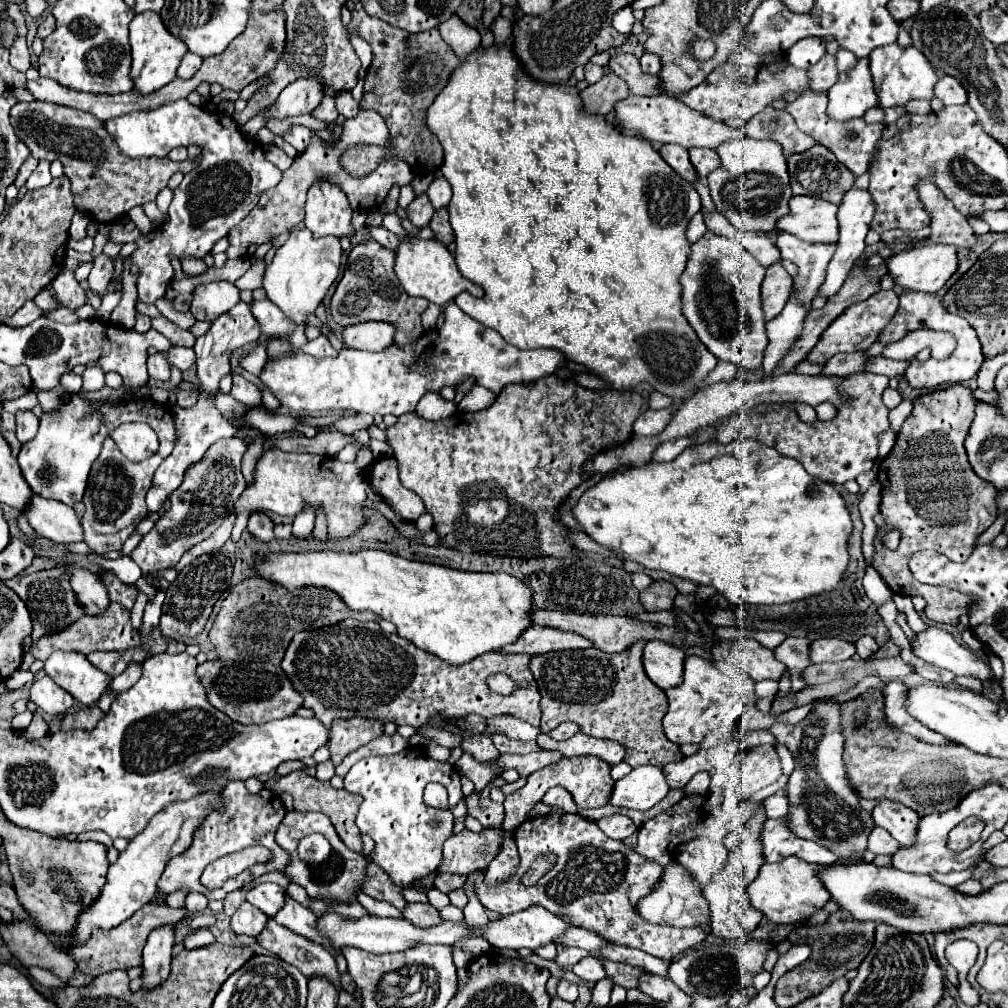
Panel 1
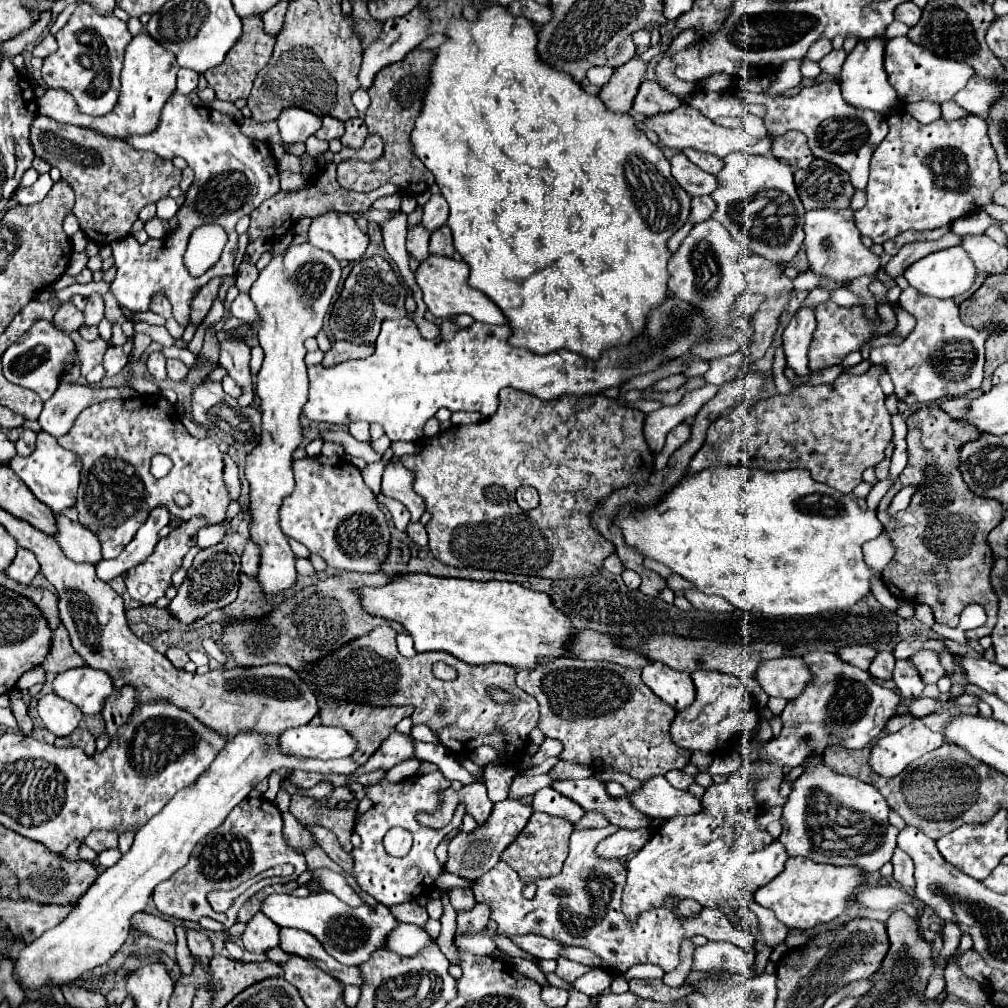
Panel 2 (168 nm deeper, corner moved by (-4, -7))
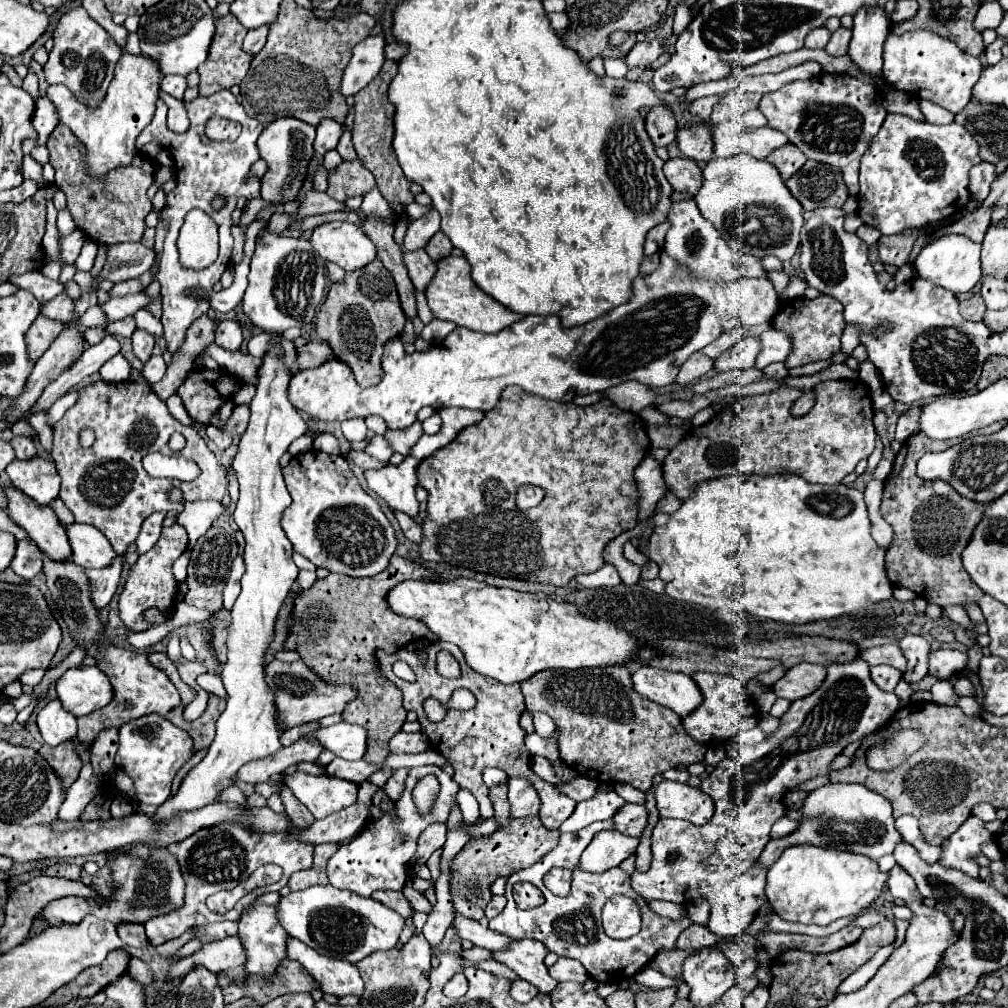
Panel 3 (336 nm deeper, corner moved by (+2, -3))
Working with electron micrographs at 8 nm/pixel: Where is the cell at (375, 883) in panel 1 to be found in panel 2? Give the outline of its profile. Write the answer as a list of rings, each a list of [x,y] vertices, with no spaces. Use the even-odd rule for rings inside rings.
[[[310,825],[308,829],[314,833],[318,845],[324,849],[324,853],[326,853],[332,861],[336,861],[336,863],[344,869],[346,875],[350,875],[350,867],[354,867],[354,857],[342,849],[342,845],[338,843],[336,835],[334,835],[330,829],[320,827],[320,825]]]

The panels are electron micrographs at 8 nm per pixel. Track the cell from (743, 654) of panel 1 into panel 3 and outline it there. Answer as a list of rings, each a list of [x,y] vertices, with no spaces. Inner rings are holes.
[[[800,663],[792,667],[778,683],[774,683],[774,693],[778,697],[784,697],[788,701],[802,699],[816,691],[820,683],[826,679],[826,667],[824,665],[812,665],[812,663]]]

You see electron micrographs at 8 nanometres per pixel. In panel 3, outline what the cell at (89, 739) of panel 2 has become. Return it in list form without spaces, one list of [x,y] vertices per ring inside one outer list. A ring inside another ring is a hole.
[[[66,741],[58,747],[42,745],[40,755],[44,755],[44,759],[52,767],[52,771],[56,771],[56,775],[64,783],[64,789],[68,789],[78,779],[82,763],[80,763],[80,757],[74,749],[74,741]]]

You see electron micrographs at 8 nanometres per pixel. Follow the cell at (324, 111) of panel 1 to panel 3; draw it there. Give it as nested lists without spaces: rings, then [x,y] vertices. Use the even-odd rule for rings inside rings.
[[[324,119],[316,131],[318,133],[316,133],[314,149],[316,149],[318,155],[324,155],[326,151],[330,151],[338,145],[338,139],[342,135],[342,125],[332,121],[332,119]]]

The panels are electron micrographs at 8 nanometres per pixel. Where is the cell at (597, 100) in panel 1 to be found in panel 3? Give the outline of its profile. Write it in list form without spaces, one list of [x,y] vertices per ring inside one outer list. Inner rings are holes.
[[[656,37],[652,41],[642,41],[642,43],[636,43],[630,53],[626,55],[626,63],[628,67],[642,67],[642,69],[648,69],[662,53],[664,53],[664,39]]]

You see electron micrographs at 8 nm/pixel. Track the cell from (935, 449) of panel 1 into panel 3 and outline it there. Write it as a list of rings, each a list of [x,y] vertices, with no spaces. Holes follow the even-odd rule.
[[[922,433],[906,439],[894,459],[894,469],[886,479],[880,513],[894,529],[892,543],[886,551],[888,577],[894,585],[908,587],[940,607],[978,601],[982,591],[976,583],[972,583],[972,579],[968,579],[968,573],[960,563],[960,555],[982,517],[984,505],[964,499],[944,481],[922,481],[916,475],[916,463],[926,451],[934,451],[934,441]]]

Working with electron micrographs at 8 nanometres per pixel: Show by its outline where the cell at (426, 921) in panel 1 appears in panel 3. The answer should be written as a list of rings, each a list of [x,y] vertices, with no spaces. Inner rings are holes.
[[[376,891],[374,899],[380,901],[380,903],[384,903],[386,907],[398,911],[402,917],[412,917],[410,903],[408,903],[406,897],[402,895],[402,891]]]

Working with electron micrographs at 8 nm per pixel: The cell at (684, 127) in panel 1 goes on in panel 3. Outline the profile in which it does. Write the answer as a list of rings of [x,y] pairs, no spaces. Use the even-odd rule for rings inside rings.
[[[738,123],[710,125],[712,139],[716,143],[716,157],[732,157],[738,153],[748,153],[756,159],[766,159],[774,149],[788,145],[788,137],[776,129],[760,127],[748,129]]]

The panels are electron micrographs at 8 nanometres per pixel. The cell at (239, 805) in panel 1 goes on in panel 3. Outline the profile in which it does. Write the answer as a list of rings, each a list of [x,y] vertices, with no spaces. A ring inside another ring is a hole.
[[[222,823],[222,825],[212,827],[212,829],[202,829],[202,831],[194,833],[192,837],[188,837],[186,841],[178,843],[178,845],[170,845],[168,851],[174,853],[180,861],[180,869],[182,869],[182,875],[184,875],[184,881],[186,881],[186,899],[184,899],[184,905],[180,909],[168,913],[168,915],[162,915],[162,917],[154,917],[144,925],[146,927],[146,937],[152,945],[162,945],[170,939],[176,939],[186,929],[196,927],[196,925],[206,925],[206,923],[226,921],[226,919],[238,921],[244,907],[254,903],[258,895],[242,897],[224,915],[212,913],[206,907],[206,897],[216,893],[216,891],[234,889],[240,881],[248,879],[260,865],[268,865],[268,863],[274,863],[274,865],[282,867],[280,883],[270,887],[270,891],[280,891],[296,871],[312,867],[314,845],[310,845],[310,843],[290,843],[286,839],[286,835],[282,835],[282,833],[258,835],[258,833],[252,833],[252,831],[248,831],[248,829],[244,829],[236,823]]]

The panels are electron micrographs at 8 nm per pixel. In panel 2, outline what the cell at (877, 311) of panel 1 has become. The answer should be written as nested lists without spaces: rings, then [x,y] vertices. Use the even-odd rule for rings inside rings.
[[[826,301],[826,303],[816,305],[816,321],[818,321],[818,327],[814,331],[814,339],[812,339],[810,351],[808,351],[808,367],[812,371],[820,371],[820,369],[826,369],[826,367],[832,367],[832,365],[840,365],[842,359],[848,353],[860,351],[862,345],[880,327],[882,317],[876,315],[874,319],[868,319],[862,305],[856,305],[856,307],[850,309],[850,307],[838,307],[836,303]]]

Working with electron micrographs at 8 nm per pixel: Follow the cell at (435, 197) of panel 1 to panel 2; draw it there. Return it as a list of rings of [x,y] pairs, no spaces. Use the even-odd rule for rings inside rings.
[[[434,193],[430,197],[430,201],[424,205],[424,219],[422,225],[428,231],[436,231],[438,227],[442,227],[448,219],[448,203],[446,199],[442,199],[440,193]]]

